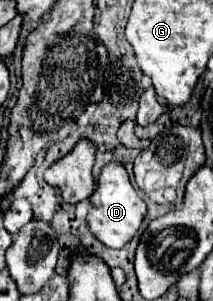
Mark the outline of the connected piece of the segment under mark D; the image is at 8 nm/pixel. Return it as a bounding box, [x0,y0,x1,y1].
[87,162,147,248]

